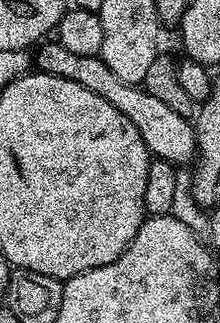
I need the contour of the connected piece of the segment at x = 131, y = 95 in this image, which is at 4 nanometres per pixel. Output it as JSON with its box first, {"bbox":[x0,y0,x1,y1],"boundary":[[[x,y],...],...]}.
{"bbox":[36,39,196,167],"boundary":[[[57,39],[39,44],[36,52],[38,52],[38,57],[36,53],[37,72],[56,75],[72,83],[80,83],[80,87],[88,91],[96,91],[96,95],[108,99],[108,103],[112,103],[112,107],[116,107],[120,115],[128,115],[136,131],[140,131],[140,139],[144,139],[147,149],[157,160],[168,161],[175,167],[183,167],[182,165],[186,164],[189,166],[195,160],[196,134],[188,118],[184,115],[176,115],[172,107],[167,107],[162,100],[148,95],[148,91],[142,85],[129,85],[116,79],[116,75],[112,75],[108,63],[104,63],[101,56],[76,55],[68,51],[68,47],[64,47]]]}

